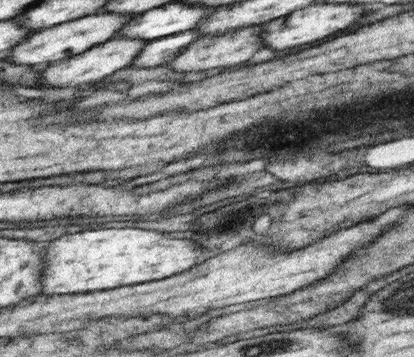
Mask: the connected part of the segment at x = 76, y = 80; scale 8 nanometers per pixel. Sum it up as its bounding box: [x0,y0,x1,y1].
[43,37,151,87]

